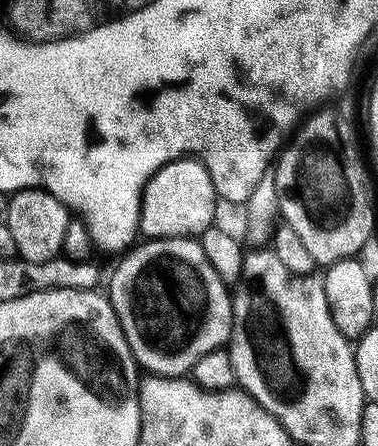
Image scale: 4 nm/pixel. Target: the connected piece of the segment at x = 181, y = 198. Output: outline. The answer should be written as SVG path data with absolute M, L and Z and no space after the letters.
M182 157L166 163L149 178L149 184L141 193L141 216L137 222L140 234L146 240L150 239L187 239L199 237L207 228L214 226L219 200L217 191L209 176L205 164L196 157Z

